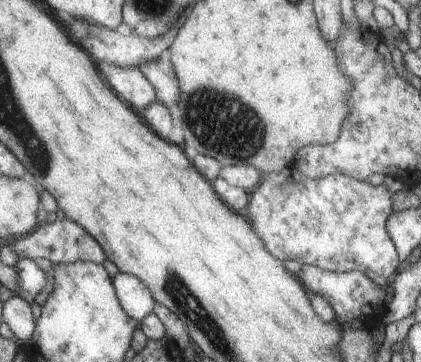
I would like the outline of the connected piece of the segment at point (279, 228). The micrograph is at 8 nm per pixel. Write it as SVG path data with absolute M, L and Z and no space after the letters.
M291 164L291 168L283 168L281 172L277 174L263 174L261 176L261 184L249 192L249 206L247 206L247 220L253 224L255 232L259 234L259 238L263 240L265 248L271 252L271 256L275 256L277 260L295 260L303 266L315 266L315 268L321 268L321 270L327 270L327 272L375 272L379 276L383 276L385 280L391 280L393 274L397 274L401 270L401 260L399 260L399 252L387 232L387 220L389 216L393 214L391 210L391 194L381 186L371 186L367 182L359 182L359 180L353 180L353 178L347 178L347 176L327 176L327 178L321 178L321 180L311 180L307 176L303 176L301 172L295 170L295 166Z

